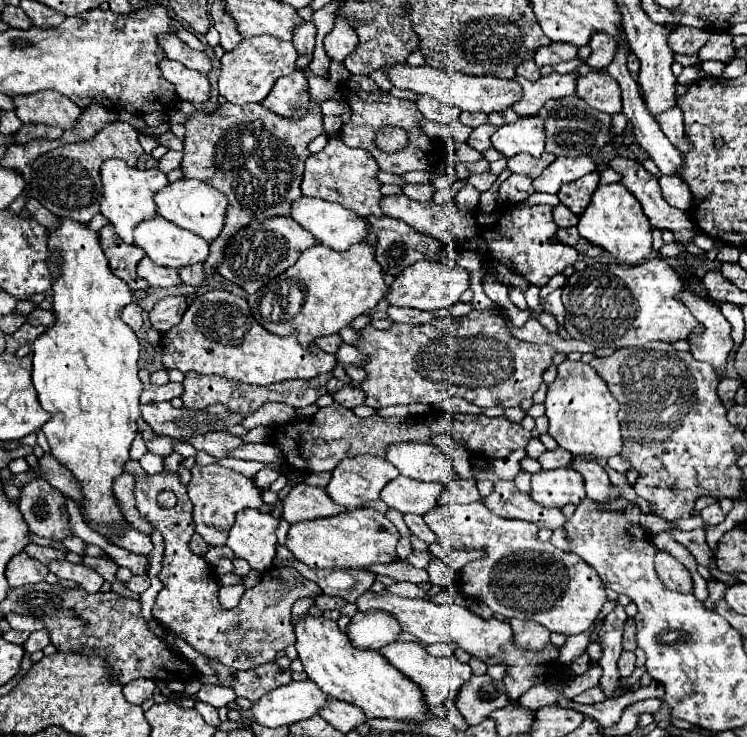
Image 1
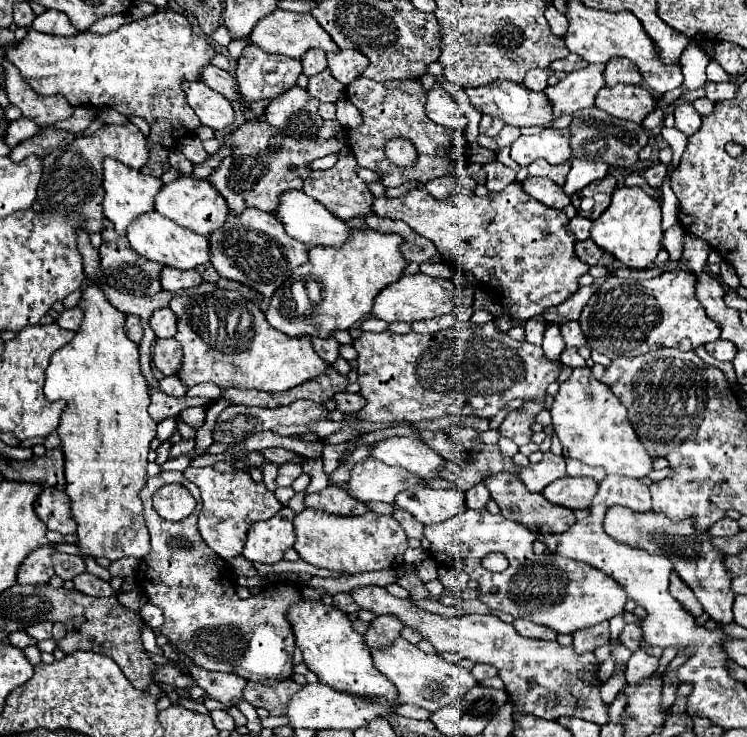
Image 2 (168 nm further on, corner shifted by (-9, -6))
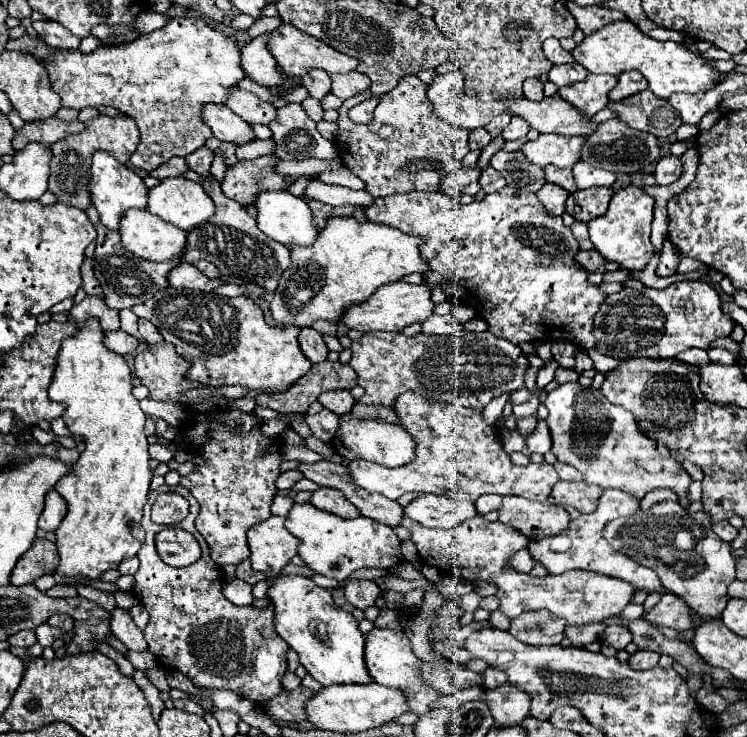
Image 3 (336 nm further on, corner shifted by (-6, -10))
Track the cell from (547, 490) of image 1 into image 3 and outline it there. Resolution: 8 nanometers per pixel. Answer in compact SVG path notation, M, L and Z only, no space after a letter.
M557 481L549 495L549 503L553 505L571 505L579 513L591 513L597 509L597 501L603 489L595 485L587 485L583 481Z

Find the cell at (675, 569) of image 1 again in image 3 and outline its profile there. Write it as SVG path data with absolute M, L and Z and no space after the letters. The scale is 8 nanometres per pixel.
M665 593L651 611L643 613L643 617L653 625L665 625L675 631L687 631L693 627L691 609L687 607L687 603L683 603L683 599L671 593Z

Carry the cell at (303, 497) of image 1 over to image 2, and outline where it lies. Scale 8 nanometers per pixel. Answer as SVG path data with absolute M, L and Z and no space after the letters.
M328 485L326 489L318 491L318 493L310 493L304 499L308 509L318 509L324 513L332 513L332 515L364 515L368 513L368 505L358 503L356 499L350 499L350 495L346 495L344 489L340 487L332 487Z

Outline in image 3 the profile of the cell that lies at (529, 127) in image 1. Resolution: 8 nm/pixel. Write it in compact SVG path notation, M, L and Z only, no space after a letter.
M539 135L535 141L527 141L521 149L527 159L539 167L573 167L581 157L585 137L561 137L561 135Z

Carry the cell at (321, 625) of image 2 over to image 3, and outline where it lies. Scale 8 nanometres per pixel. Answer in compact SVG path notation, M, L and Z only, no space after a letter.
M279 575L267 589L267 599L275 611L277 635L297 651L301 665L323 687L337 683L371 683L365 669L363 647L365 635L359 631L359 621L333 603L331 591L315 585L303 575Z

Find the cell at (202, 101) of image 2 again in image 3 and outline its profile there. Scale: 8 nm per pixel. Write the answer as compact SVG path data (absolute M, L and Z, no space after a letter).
M207 105L203 107L203 119L207 125L213 129L213 135L219 141L227 141L233 145L245 145L255 139L255 133L249 123L239 119L229 107L219 107L219 105Z

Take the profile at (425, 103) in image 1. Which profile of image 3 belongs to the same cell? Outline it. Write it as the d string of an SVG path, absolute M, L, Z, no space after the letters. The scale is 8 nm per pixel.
M459 69L447 71L445 75L437 75L427 91L435 113L469 131L477 127L485 127L493 117L507 111L507 107L499 101L495 103L479 103L465 95L463 91L463 73Z

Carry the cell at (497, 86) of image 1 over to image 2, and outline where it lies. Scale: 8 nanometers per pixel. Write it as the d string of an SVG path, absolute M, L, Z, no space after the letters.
M498 79L494 83L490 83L490 85L468 87L466 95L468 95L470 105L474 109L478 109L480 113L492 115L496 119L502 119L506 125L516 125L516 127L530 127L530 125L548 127L550 121L554 119L554 115L550 111L550 103L546 103L546 95L538 93L538 91L530 91L522 83Z

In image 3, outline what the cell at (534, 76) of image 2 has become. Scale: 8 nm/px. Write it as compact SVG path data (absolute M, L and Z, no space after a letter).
M527 79L523 83L523 93L531 101L541 101L543 99L543 83L539 79Z

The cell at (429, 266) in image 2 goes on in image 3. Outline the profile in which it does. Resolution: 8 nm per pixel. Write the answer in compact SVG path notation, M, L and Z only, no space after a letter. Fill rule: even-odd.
M329 217L313 245L291 247L291 267L279 277L279 287L269 305L271 315L277 325L311 327L315 319L337 323L349 305L369 299L381 285L412 273L425 273L427 263L421 259L421 245L421 237L401 233L383 223L359 223L355 217ZM291 297L301 299L299 309L289 303Z

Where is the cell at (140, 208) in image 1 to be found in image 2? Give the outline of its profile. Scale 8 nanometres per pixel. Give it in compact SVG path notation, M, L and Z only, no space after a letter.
M104 159L104 215L114 223L118 235L126 235L128 225L144 215L154 211L154 197L162 189L162 179L156 179L152 175L144 175L142 171L130 169L122 165L116 159Z

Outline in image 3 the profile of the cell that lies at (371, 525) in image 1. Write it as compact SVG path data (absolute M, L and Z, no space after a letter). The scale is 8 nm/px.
M295 503L285 519L285 527L289 533L293 533L297 539L301 539L299 555L301 559L315 571L325 577L343 581L353 571L361 567L379 567L379 569L391 569L393 565L403 561L403 555L399 551L399 539L395 531L387 525L375 523L367 517L355 517L355 519L343 519L335 517L323 509L315 509L311 503Z

